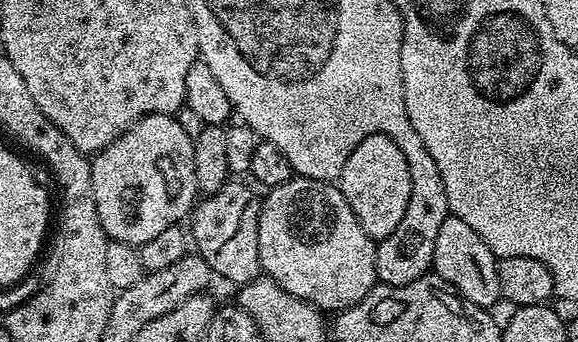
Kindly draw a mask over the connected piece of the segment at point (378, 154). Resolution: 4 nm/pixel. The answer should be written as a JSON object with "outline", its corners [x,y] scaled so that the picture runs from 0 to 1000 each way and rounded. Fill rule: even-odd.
{"outline":[[[678,383],[640,389],[640,401],[609,439],[588,497],[585,544],[612,635],[619,635],[626,670],[633,670],[645,705],[692,687],[692,664],[699,664],[699,640],[706,640],[706,605],[713,605],[720,523],[713,523],[713,465],[706,465],[706,442],[692,430],[692,406],[685,406]]]}

